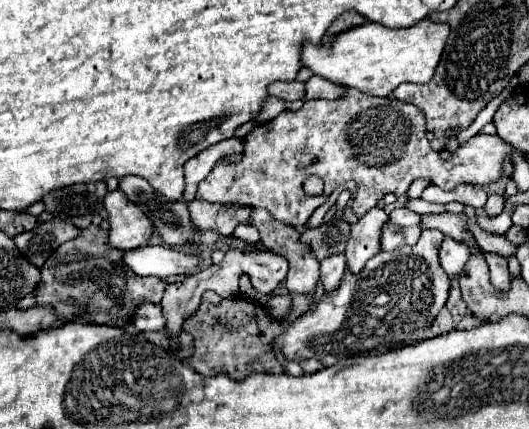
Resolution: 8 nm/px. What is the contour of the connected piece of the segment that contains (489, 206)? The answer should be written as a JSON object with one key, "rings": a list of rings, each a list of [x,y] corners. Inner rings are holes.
{"rings":[[[494,194],[488,197],[484,209],[488,216],[497,216],[504,210],[504,206],[504,198],[502,196]]]}

